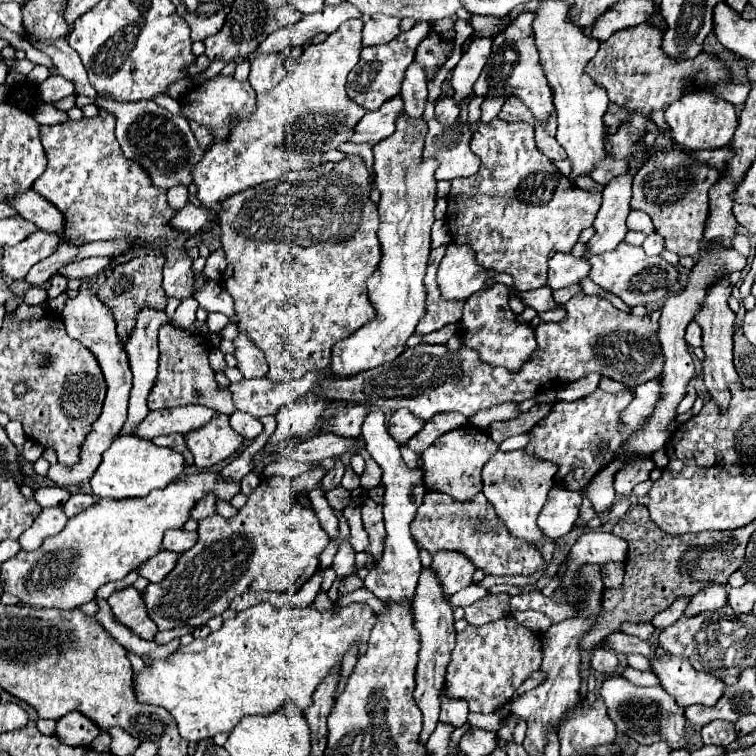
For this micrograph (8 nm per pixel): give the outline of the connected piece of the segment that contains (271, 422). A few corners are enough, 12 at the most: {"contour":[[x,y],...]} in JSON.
{"contour":[[273,416],[259,418],[265,432],[235,460],[221,468],[219,476],[241,482],[253,469],[253,458],[275,430]]}

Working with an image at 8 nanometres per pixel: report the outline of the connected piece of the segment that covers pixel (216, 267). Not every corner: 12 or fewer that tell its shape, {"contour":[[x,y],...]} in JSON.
{"contour":[[222,248],[207,258],[204,273],[221,280],[227,262]]}

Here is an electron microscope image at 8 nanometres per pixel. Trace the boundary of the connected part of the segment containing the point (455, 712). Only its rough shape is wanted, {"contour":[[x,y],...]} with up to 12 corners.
{"contour":[[441,688],[439,722],[455,728],[467,722],[467,700],[455,700]]}

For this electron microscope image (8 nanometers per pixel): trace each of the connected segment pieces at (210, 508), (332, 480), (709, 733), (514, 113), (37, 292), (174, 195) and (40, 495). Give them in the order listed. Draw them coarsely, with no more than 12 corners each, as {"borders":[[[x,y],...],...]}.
{"borders":[[[207,494],[191,508],[191,518],[215,514],[215,496]],[[337,462],[335,468],[321,480],[325,492],[341,484],[345,466]],[[713,720],[703,726],[705,744],[727,746],[737,738],[733,724]],[[507,98],[499,118],[507,122],[527,120],[533,116],[521,100]],[[39,286],[25,292],[25,304],[41,304],[47,292]],[[171,188],[167,202],[181,210],[189,202],[187,188]],[[52,486],[35,491],[40,506],[63,506],[67,489]]]}

